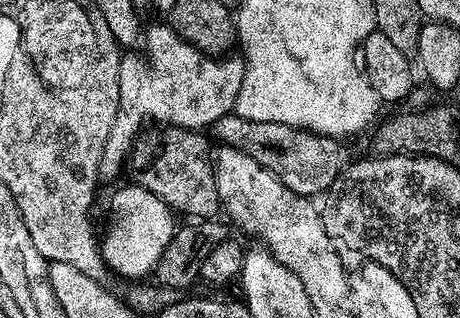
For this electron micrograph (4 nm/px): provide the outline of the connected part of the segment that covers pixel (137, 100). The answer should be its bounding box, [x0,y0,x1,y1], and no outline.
[97,22,245,181]

